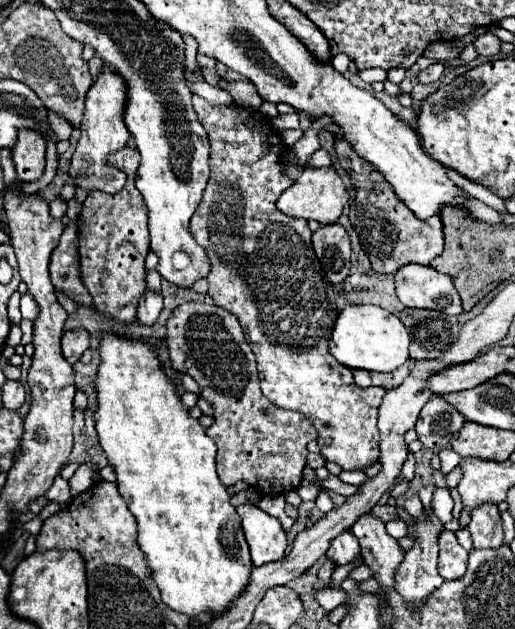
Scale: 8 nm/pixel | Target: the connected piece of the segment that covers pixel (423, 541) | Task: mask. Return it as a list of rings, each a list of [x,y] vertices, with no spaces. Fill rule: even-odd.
[[[429,514],[429,520],[419,520],[417,524],[409,524],[409,534],[415,534],[417,542],[411,550],[407,550],[405,562],[401,562],[401,566],[397,568],[395,590],[401,594],[405,606],[409,606],[413,612],[421,610],[427,598],[433,594],[433,590],[437,590],[443,584],[443,578],[437,572],[437,552],[439,552],[437,538],[441,530],[443,530],[443,524],[435,514]]]

